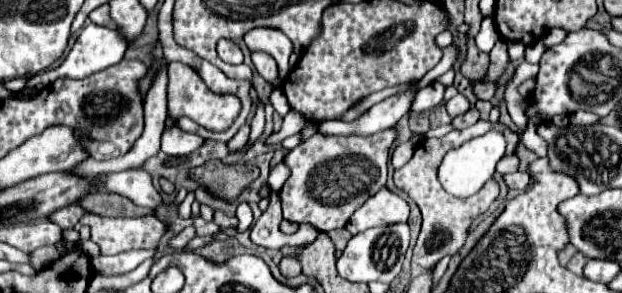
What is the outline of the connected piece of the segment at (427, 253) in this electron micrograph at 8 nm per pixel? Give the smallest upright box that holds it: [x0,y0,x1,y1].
[393,119,519,269]

